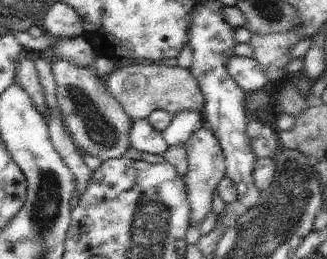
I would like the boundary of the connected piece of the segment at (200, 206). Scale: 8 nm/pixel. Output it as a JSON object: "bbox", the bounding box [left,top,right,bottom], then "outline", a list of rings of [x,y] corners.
{"bbox":[184,123,224,227],"outline":[[[204,123],[184,143],[184,155],[186,155],[186,161],[188,161],[188,171],[184,175],[184,187],[186,187],[186,197],[188,197],[188,203],[190,203],[190,223],[200,227],[204,215],[208,211],[212,211],[210,209],[212,191],[216,189],[220,179],[224,177],[224,155],[222,155],[222,149],[220,149],[214,133]]]}

